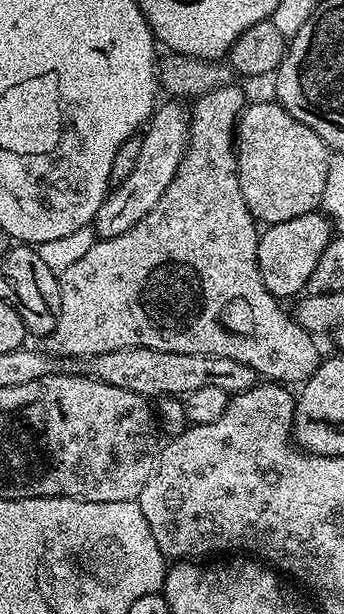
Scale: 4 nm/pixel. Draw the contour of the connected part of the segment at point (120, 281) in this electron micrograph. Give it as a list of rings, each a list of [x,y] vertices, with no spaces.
[[[236,85],[216,88],[204,95],[195,96],[190,107],[188,121],[188,148],[178,165],[174,181],[166,185],[166,193],[134,225],[134,229],[126,229],[118,237],[109,239],[97,238],[93,246],[81,258],[70,265],[68,269],[58,275],[60,281],[60,312],[54,329],[46,337],[46,347],[51,354],[61,359],[89,359],[98,353],[114,353],[116,349],[130,349],[131,347],[145,347],[158,349],[166,353],[198,353],[199,355],[213,355],[214,357],[230,357],[230,361],[242,361],[242,365],[250,365],[257,376],[281,385],[303,385],[308,378],[318,370],[322,362],[322,354],[316,348],[313,332],[302,329],[291,314],[283,311],[281,300],[271,295],[264,284],[264,277],[258,269],[256,260],[256,240],[258,238],[258,223],[248,212],[246,201],[242,197],[242,189],[238,185],[236,172],[236,125],[240,115],[244,112],[246,98]]]

